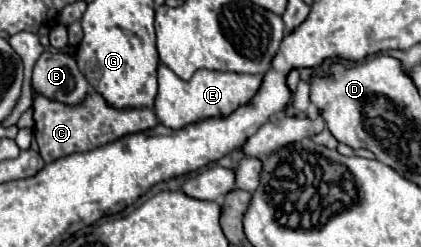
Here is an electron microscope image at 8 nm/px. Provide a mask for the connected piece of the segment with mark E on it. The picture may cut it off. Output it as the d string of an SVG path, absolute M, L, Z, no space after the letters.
M160 64L158 68L158 96L154 102L154 112L158 122L168 128L184 128L186 124L196 124L206 118L222 118L236 112L242 104L248 104L258 88L262 86L262 76L252 74L234 74L234 72L214 72L198 70L192 76L192 82L180 80L170 68Z

